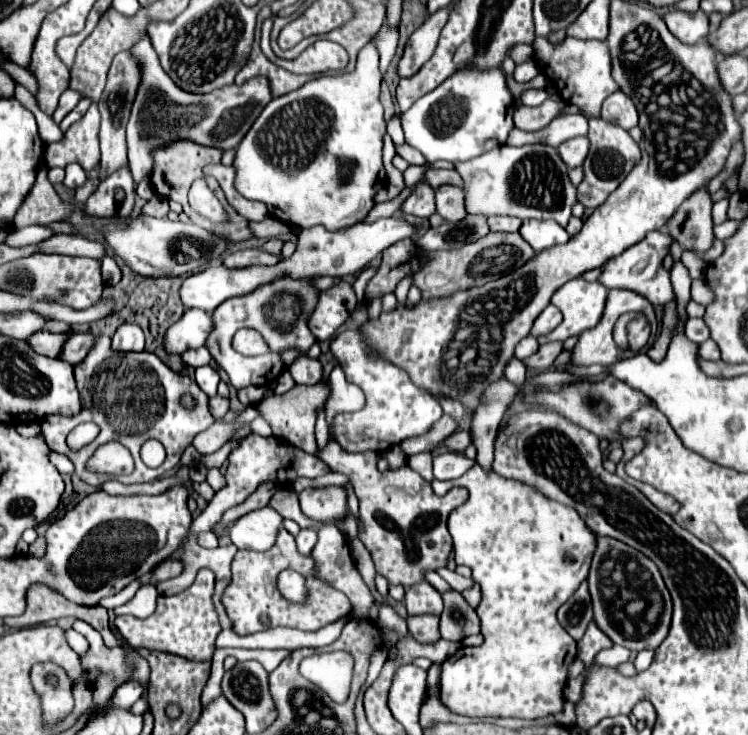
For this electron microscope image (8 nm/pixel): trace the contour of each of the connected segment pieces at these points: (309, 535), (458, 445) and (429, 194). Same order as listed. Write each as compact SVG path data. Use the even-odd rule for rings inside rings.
M302 529L300 535L296 537L296 545L302 555L310 555L314 549L314 543L316 543L316 529Z
M462 429L462 431L456 431L454 435L450 435L446 441L442 441L438 447L446 447L450 451L462 451L468 445L470 445L470 431Z
M418 183L416 191L402 203L402 207L398 209L396 217L404 219L406 215L414 215L414 217L430 217L436 213L434 207L434 191L428 187L428 183Z

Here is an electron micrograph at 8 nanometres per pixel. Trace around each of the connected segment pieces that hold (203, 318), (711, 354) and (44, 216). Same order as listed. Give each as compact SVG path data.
M188 309L180 321L176 321L166 331L164 347L168 353L182 355L188 349L198 349L206 343L210 331L214 327L212 315L198 309Z
M708 339L708 341L704 341L704 343L700 345L700 353L702 353L702 357L704 357L706 361L718 361L718 359L720 359L718 345L716 345L712 339Z
M47 167L38 170L34 187L30 189L20 209L16 211L16 217L14 217L16 227L30 227L30 225L46 227L62 219L66 213L70 213L72 205L62 203L62 199L47 178L47 172Z

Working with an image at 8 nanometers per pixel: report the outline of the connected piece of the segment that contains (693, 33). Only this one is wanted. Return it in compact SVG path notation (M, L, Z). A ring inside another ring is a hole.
M670 9L664 15L664 21L666 21L668 29L672 31L672 35L676 35L686 45L694 45L694 43L702 41L710 33L708 17L702 11L684 13L684 11Z

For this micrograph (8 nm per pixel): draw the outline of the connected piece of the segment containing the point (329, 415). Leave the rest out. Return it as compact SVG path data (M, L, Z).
M334 367L334 371L330 373L330 385L332 385L332 393L328 397L326 403L326 423L328 423L328 433L330 439L334 439L332 435L332 427L334 427L334 417L338 413L344 411L358 411L365 405L365 397L362 390L356 385L350 385L346 381L342 367Z

